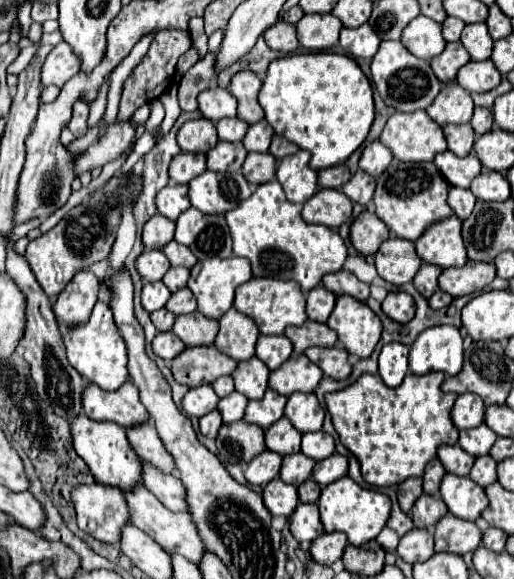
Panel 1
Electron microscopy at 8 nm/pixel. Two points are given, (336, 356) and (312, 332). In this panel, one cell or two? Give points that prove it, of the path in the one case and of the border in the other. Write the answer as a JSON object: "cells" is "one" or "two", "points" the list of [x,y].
{"cells":"two","points":[[304,354],[304,352],[307,349],[309,349],[309,347],[317,346],[331,348],[338,344]]}

